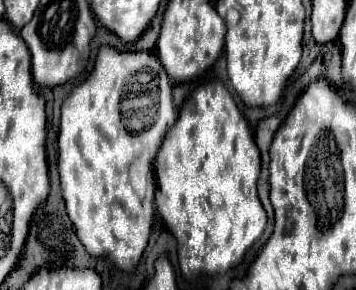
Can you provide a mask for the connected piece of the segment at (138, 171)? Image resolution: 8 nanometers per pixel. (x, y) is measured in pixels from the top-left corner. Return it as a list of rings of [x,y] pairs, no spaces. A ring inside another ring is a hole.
[[[101,46],[95,68],[89,74],[89,78],[75,86],[73,92],[61,104],[61,126],[57,142],[61,190],[67,214],[85,250],[91,256],[107,258],[111,264],[125,272],[133,272],[137,268],[143,250],[149,242],[153,224],[153,196],[157,190],[153,160],[167,132],[177,120],[177,108],[173,104],[171,90],[171,80],[155,54],[117,52],[111,46]],[[127,82],[151,82],[151,86],[159,86],[159,94],[155,94],[155,118],[151,118],[151,122],[147,122],[147,130],[139,130],[139,134],[131,134],[131,130],[123,126],[123,90],[127,90]]]

